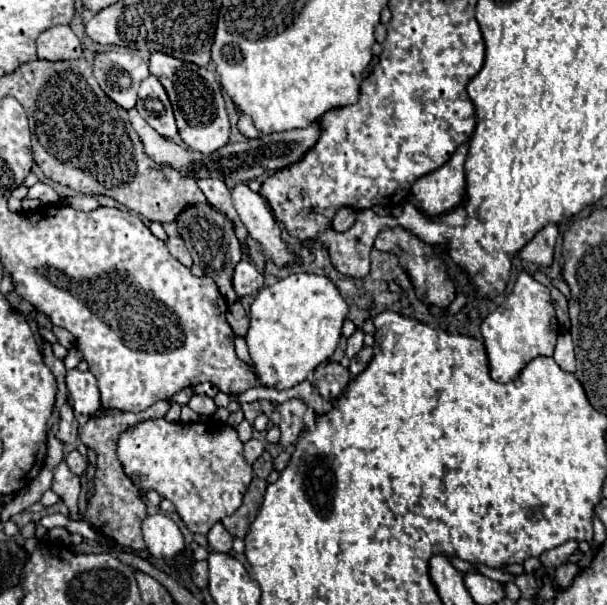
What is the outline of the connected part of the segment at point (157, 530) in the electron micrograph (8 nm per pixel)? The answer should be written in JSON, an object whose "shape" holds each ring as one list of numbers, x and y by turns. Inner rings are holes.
{"shape":[[166,514,148,516,142,522,142,534,148,552,156,558,172,558,184,548,184,536,180,528]]}

